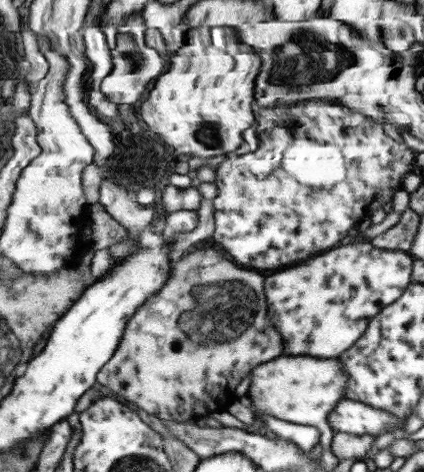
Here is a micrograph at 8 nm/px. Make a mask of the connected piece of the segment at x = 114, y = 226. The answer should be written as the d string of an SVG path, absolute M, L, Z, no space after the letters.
M101 202L91 206L90 211L95 237L90 250L96 252L127 239L128 229L107 213Z

